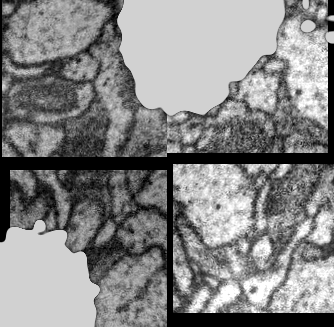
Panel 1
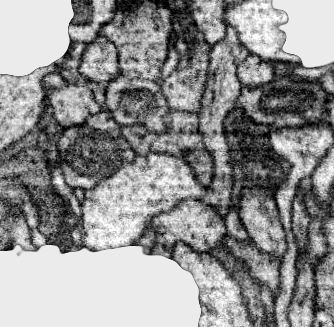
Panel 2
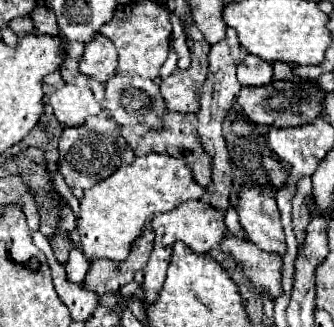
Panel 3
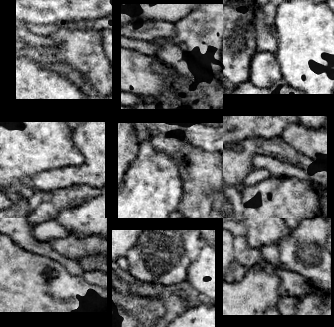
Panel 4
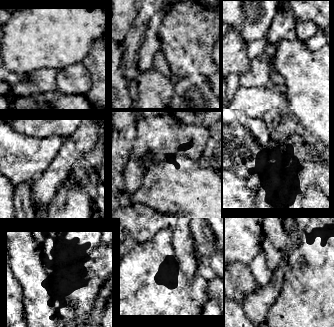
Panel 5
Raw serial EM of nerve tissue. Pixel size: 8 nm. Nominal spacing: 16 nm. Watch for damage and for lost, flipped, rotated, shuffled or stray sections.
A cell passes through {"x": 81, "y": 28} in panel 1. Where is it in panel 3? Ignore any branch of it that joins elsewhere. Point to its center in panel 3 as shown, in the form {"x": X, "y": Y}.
{"x": 279, "y": 28}

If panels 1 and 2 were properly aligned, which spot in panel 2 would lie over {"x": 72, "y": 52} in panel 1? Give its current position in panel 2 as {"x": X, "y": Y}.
{"x": 265, "y": 54}

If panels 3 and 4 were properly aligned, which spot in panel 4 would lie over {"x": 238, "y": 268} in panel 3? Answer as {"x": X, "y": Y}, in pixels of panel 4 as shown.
{"x": 83, "y": 74}

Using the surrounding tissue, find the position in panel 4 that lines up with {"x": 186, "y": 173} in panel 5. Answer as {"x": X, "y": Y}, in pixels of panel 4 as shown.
{"x": 163, "y": 198}

